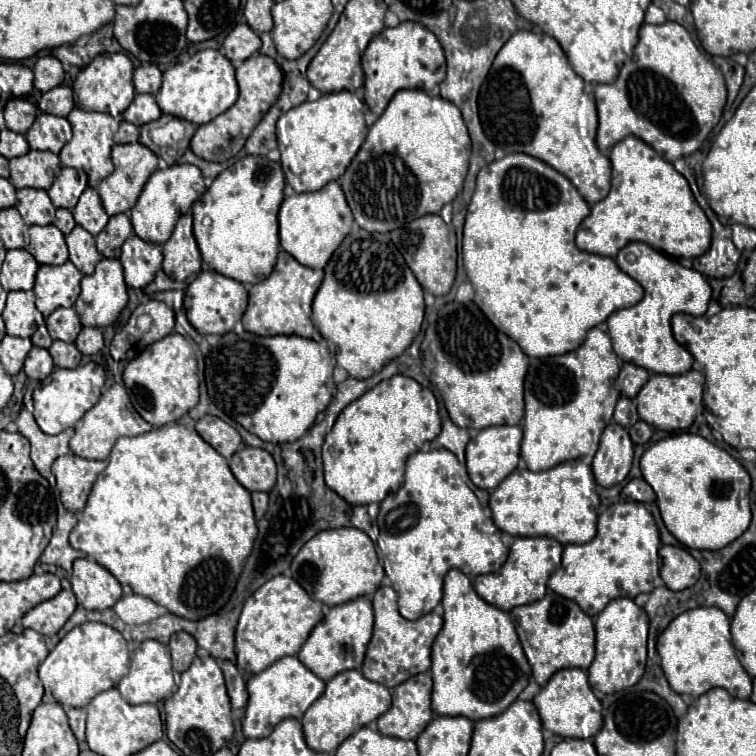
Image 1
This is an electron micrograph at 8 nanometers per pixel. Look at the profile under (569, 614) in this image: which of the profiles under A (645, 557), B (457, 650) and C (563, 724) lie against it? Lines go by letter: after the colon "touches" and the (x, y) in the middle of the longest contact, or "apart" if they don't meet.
A: touches (573, 601)
B: touches (521, 644)
C: touches (564, 668)

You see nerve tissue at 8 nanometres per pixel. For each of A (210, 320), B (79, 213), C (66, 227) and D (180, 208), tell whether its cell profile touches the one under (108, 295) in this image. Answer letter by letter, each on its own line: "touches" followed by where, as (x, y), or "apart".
A: apart
B: apart
C: apart
D: apart

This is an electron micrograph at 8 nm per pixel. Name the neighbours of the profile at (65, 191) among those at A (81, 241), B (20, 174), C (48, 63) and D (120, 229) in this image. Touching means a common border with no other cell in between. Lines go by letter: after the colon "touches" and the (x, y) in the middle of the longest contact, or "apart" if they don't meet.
A: apart
B: touches (55, 178)
C: apart
D: apart

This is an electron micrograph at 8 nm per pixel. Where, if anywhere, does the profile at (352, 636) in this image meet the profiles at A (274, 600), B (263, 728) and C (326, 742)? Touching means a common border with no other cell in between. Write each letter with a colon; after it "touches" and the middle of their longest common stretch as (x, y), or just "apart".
A: touches (310, 632)
B: touches (310, 669)
C: touches (340, 672)

